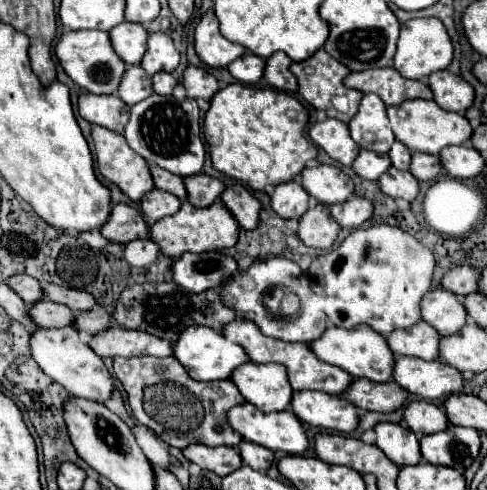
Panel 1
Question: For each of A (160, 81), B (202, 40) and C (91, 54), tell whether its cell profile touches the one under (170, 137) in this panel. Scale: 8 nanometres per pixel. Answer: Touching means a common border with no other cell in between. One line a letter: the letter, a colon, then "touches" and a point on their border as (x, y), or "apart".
A: touches (161, 94)
B: apart
C: apart

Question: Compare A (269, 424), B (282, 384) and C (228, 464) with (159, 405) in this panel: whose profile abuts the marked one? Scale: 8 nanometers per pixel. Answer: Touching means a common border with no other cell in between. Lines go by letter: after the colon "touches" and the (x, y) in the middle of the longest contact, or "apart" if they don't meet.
A: touches (228, 421)
B: touches (238, 389)
C: touches (219, 445)

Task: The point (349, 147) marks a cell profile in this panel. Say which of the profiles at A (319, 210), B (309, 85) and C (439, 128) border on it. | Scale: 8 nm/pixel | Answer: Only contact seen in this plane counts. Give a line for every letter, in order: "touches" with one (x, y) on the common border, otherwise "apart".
A: apart
B: touches (339, 119)
C: apart

